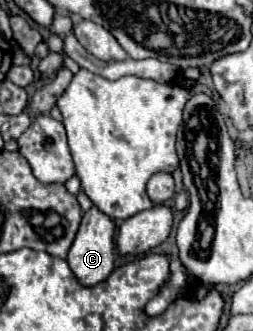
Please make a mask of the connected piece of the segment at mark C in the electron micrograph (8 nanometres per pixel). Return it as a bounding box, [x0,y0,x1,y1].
[68,206,116,288]

